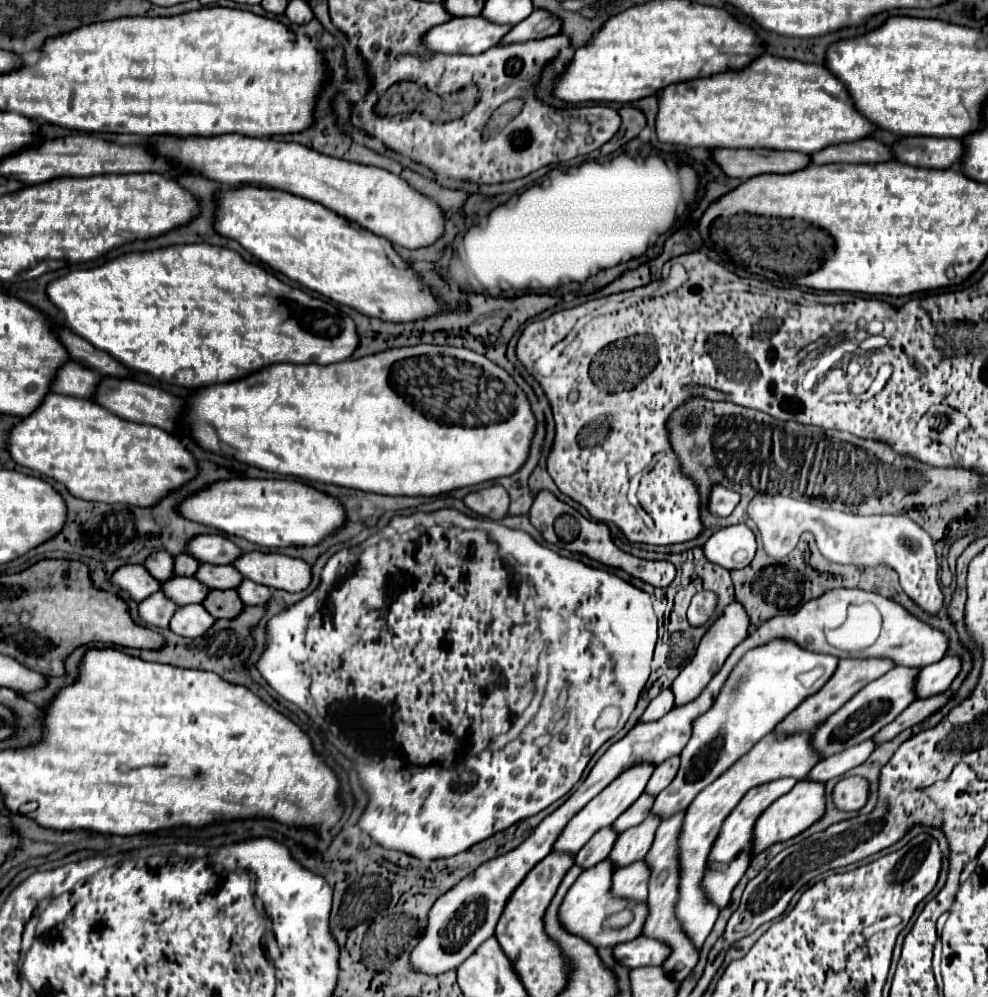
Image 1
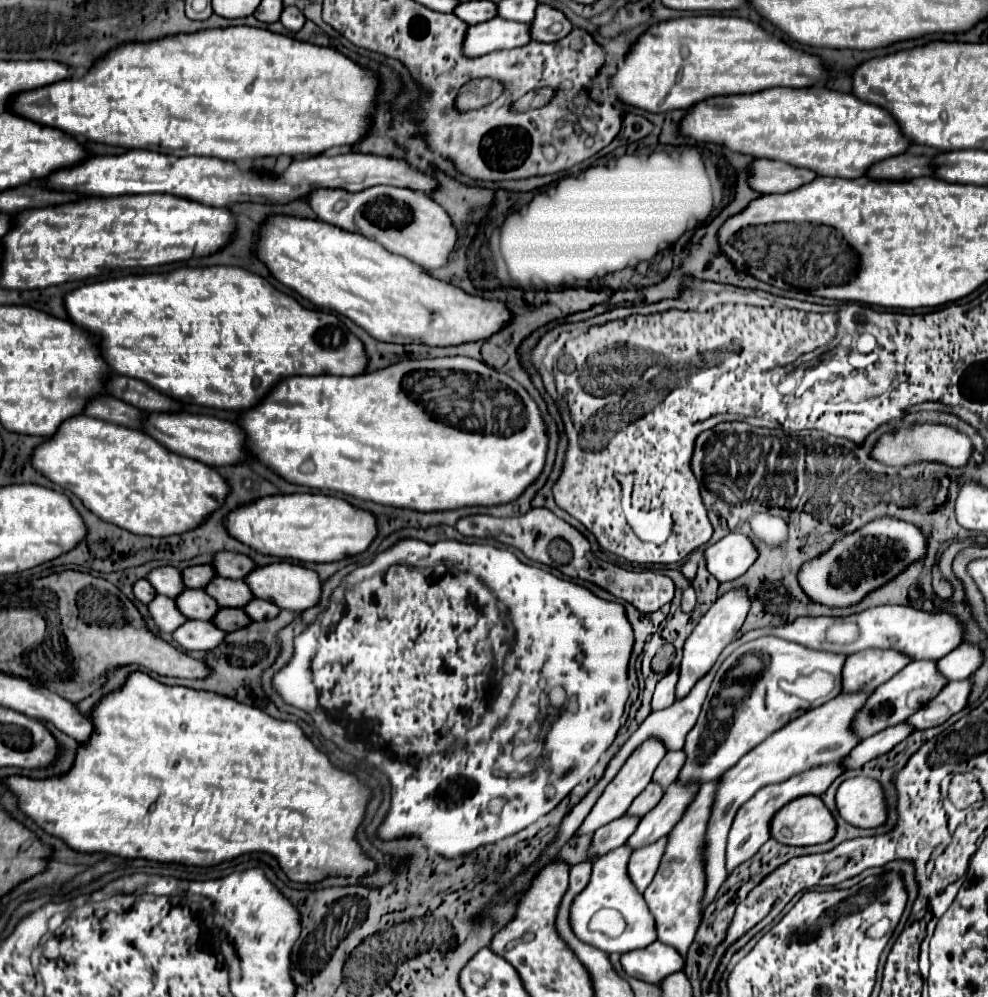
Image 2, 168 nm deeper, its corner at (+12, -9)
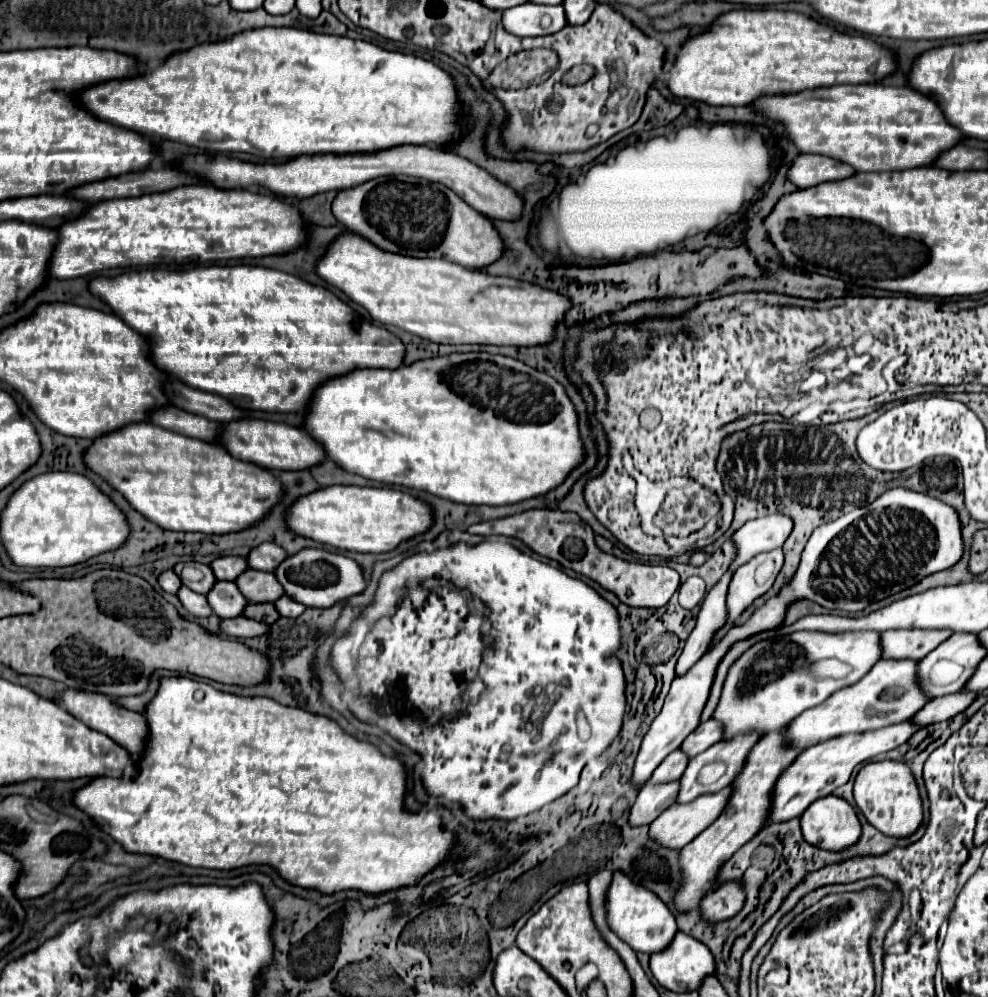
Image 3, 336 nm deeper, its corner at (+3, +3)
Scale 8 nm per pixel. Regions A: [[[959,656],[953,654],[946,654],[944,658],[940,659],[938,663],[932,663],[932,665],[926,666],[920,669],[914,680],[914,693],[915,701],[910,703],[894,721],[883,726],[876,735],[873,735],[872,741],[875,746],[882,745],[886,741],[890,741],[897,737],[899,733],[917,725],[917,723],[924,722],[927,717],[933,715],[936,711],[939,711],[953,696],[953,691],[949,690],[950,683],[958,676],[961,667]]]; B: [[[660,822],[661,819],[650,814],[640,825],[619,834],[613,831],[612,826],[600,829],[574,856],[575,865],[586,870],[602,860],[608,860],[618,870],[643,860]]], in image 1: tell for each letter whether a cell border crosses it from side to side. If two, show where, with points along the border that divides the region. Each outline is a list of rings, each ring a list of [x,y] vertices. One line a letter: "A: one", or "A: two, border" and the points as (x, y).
A: two, border (948, 690), (944, 690), (939, 694), (933, 694), (927, 698), (915, 700)
B: two, border (618, 834), (605, 856), (606, 859)

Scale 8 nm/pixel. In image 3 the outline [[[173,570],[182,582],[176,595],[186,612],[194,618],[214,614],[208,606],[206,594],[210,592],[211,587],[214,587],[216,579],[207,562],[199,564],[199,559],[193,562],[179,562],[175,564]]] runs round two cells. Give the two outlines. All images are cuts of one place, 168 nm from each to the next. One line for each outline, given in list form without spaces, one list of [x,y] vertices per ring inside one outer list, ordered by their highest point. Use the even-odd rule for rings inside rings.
[[[199,559],[193,562],[179,562],[175,564],[173,570],[181,579],[182,586],[187,586],[187,589],[198,592],[198,594],[208,594],[211,587],[215,585],[215,575],[205,561],[204,564],[199,564]]]
[[[180,586],[179,591],[176,592],[177,598],[181,601],[182,607],[186,612],[195,617],[209,617],[214,614],[211,607],[208,606],[207,597],[203,594],[198,594],[187,586]]]

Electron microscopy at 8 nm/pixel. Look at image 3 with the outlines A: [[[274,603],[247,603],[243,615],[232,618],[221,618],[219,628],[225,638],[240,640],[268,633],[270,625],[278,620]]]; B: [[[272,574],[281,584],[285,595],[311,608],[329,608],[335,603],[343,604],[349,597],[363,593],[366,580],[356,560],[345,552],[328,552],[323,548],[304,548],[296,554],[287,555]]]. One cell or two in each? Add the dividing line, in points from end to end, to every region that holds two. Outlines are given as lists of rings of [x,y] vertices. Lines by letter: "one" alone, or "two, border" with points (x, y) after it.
A: two, border (242, 615), (263, 621), (269, 625)
B: one

